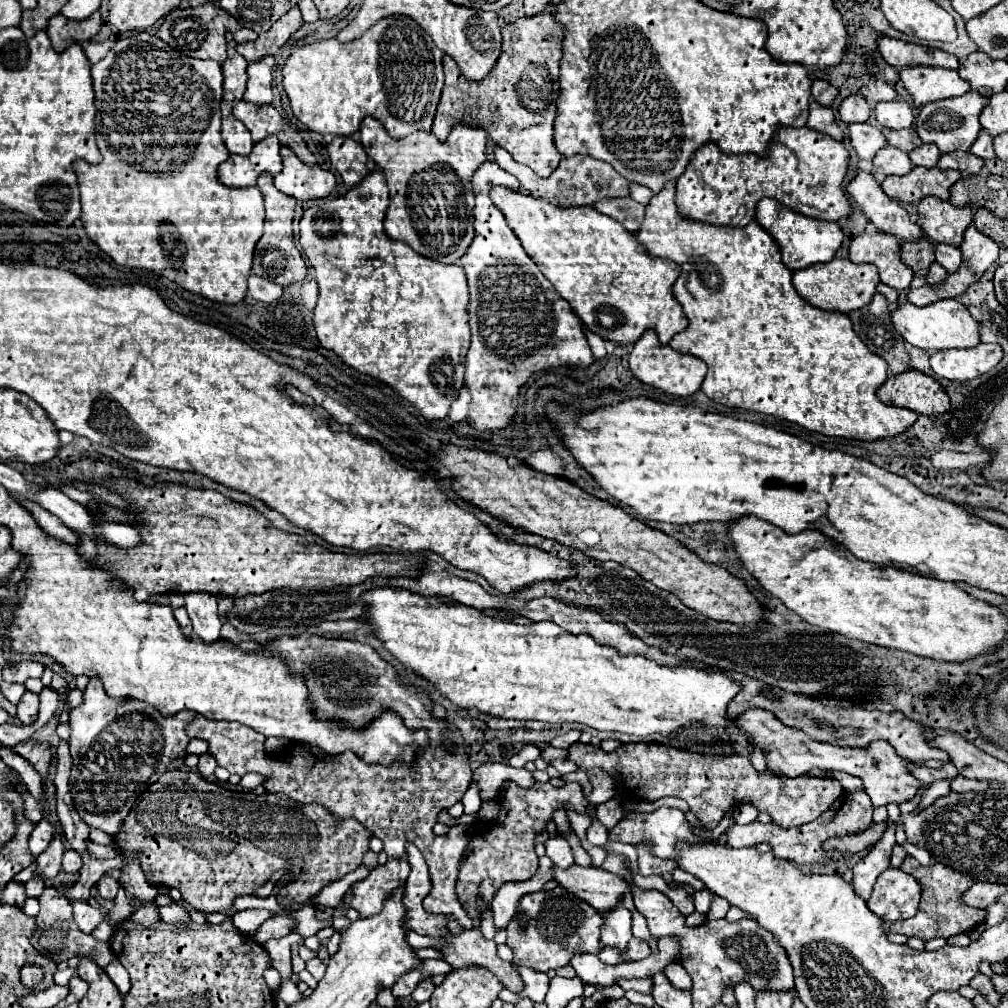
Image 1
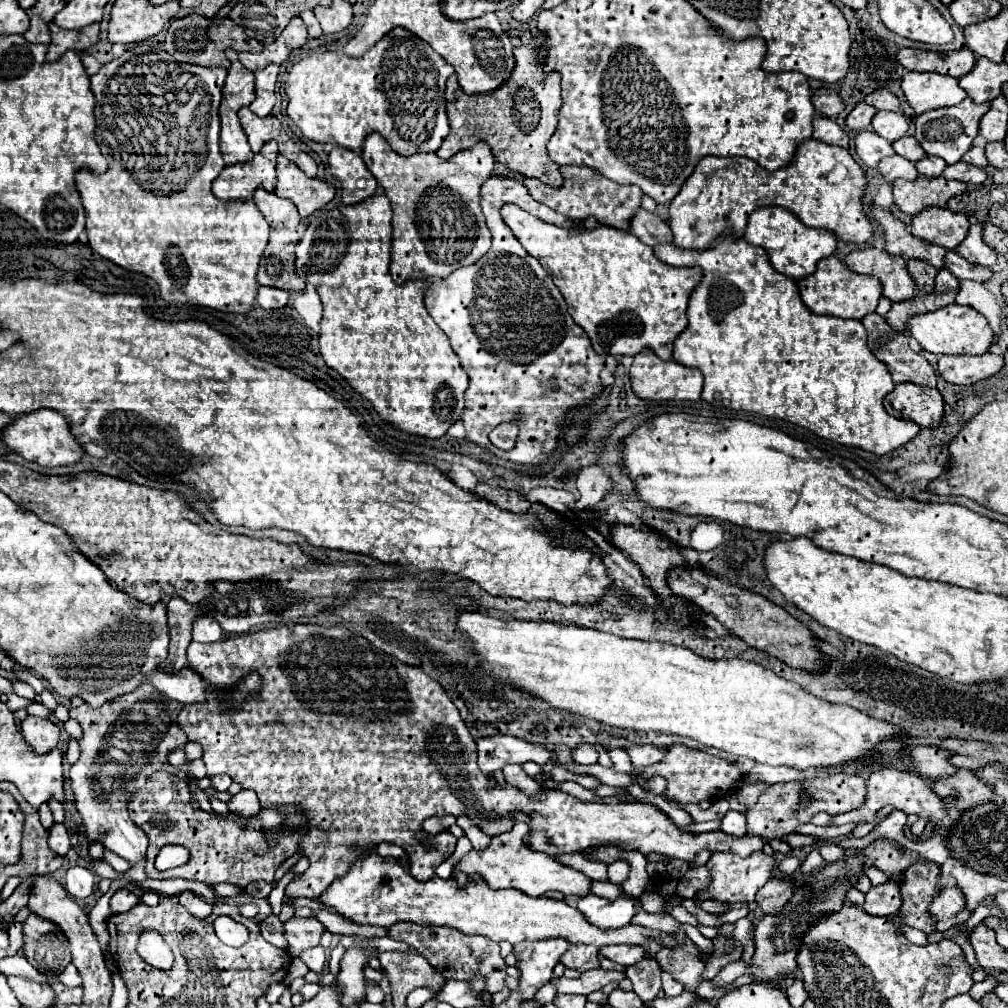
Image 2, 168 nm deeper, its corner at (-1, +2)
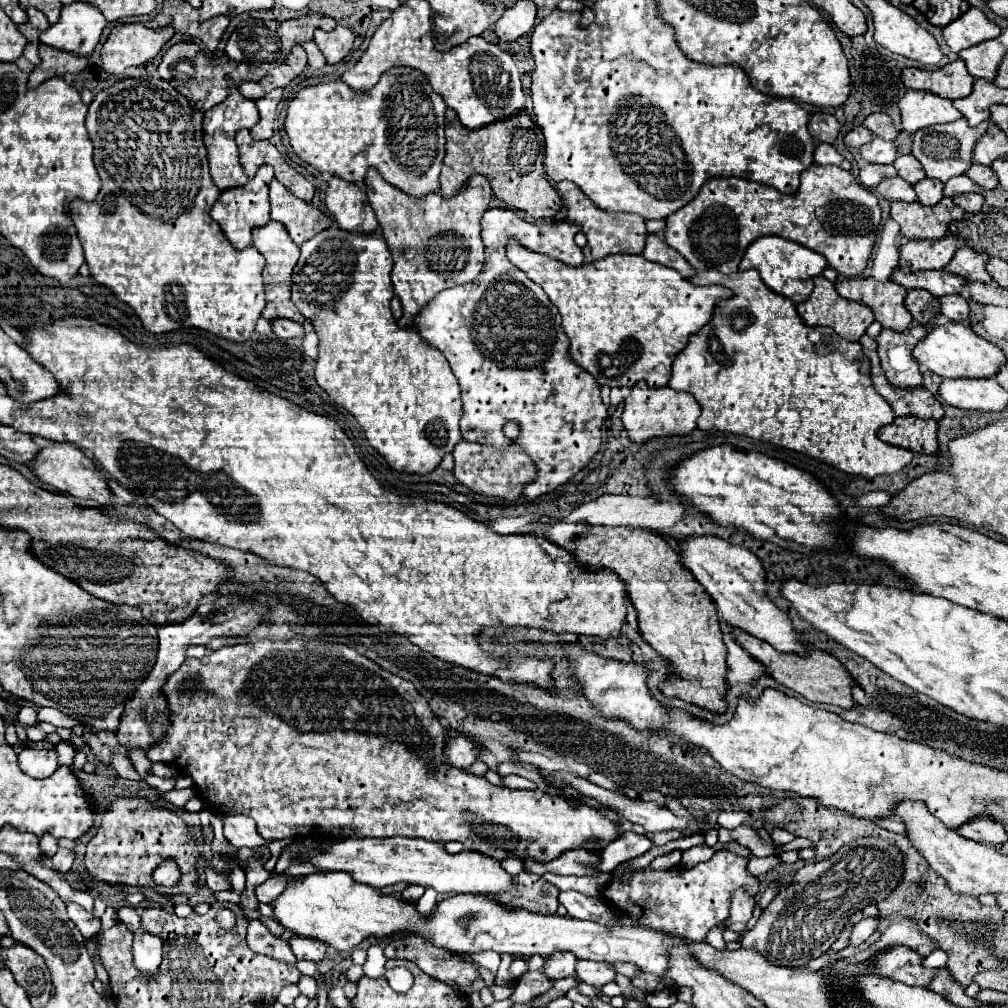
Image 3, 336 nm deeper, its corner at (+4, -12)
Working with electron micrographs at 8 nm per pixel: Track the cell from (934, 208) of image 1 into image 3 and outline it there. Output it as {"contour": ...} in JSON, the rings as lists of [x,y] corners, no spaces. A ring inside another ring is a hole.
{"contour":[[[947,235],[937,241],[907,241],[901,247],[901,271],[927,271],[927,269],[943,269],[957,251],[957,239]]]}

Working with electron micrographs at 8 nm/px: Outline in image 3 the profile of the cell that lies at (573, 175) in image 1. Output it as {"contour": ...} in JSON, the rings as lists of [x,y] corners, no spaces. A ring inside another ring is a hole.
{"contour":[[[571,181],[559,183],[557,189],[559,189],[561,197],[567,203],[567,221],[575,221],[575,223],[579,223],[583,227],[583,233],[587,235],[587,245],[591,247],[591,253],[593,253],[593,259],[595,261],[597,259],[603,259],[607,255],[615,255],[615,253],[629,253],[629,255],[643,253],[645,239],[647,239],[647,227],[645,227],[645,219],[641,215],[601,211]]]}

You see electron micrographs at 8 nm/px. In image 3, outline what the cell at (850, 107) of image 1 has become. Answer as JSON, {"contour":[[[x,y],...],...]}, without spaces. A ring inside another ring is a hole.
{"contour":[[[861,125],[861,127],[857,127],[845,135],[845,145],[847,147],[861,147],[861,145],[869,143],[871,139],[873,139],[873,135]]]}

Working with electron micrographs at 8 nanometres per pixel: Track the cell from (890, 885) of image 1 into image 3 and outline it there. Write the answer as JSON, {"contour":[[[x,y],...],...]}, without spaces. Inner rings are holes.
{"contour":[[[863,919],[859,925],[853,927],[853,933],[849,937],[849,945],[857,947],[869,939],[869,935],[877,929],[877,919]]]}

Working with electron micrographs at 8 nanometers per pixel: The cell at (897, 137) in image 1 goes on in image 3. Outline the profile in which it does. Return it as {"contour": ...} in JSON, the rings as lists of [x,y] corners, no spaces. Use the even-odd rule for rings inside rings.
{"contour":[[[899,155],[893,165],[895,165],[899,177],[903,177],[903,179],[905,179],[907,183],[911,183],[911,185],[919,183],[919,181],[925,177],[923,165],[921,165],[913,155]]]}

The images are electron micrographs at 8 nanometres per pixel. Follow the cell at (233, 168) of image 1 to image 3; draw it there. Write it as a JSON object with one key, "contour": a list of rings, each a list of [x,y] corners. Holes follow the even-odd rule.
{"contour":[[[259,167],[255,179],[251,179],[245,187],[235,187],[231,191],[223,191],[219,201],[211,209],[211,217],[219,223],[227,239],[235,249],[247,249],[253,245],[251,231],[255,227],[263,227],[269,223],[269,183],[273,179],[271,167]]]}

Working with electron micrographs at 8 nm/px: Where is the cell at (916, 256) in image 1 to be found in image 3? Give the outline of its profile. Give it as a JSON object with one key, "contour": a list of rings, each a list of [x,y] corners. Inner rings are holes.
{"contour":[[[909,291],[905,297],[905,307],[919,325],[933,327],[937,325],[937,319],[941,315],[939,299],[935,299],[933,295],[927,295],[927,291]]]}

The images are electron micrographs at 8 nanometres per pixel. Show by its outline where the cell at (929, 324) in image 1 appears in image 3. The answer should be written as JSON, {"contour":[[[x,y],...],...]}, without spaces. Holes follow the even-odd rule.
{"contour":[[[947,321],[939,327],[935,327],[921,343],[917,343],[913,357],[931,373],[943,377],[943,379],[987,379],[997,375],[997,371],[1007,363],[1003,351],[979,337],[971,327],[955,323],[955,321]]]}

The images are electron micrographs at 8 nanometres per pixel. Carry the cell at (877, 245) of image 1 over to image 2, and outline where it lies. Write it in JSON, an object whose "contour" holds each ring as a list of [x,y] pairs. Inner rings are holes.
{"contour":[[[866,247],[846,255],[846,265],[856,273],[878,277],[884,287],[884,297],[890,301],[904,301],[914,297],[916,283],[912,281],[904,257],[890,255],[888,251]]]}

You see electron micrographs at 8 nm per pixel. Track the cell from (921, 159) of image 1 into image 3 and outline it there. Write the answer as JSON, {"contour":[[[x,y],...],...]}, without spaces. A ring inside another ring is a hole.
{"contour":[[[923,179],[915,185],[915,193],[919,197],[919,203],[923,205],[937,205],[943,199],[943,183],[935,181],[935,179]]]}

